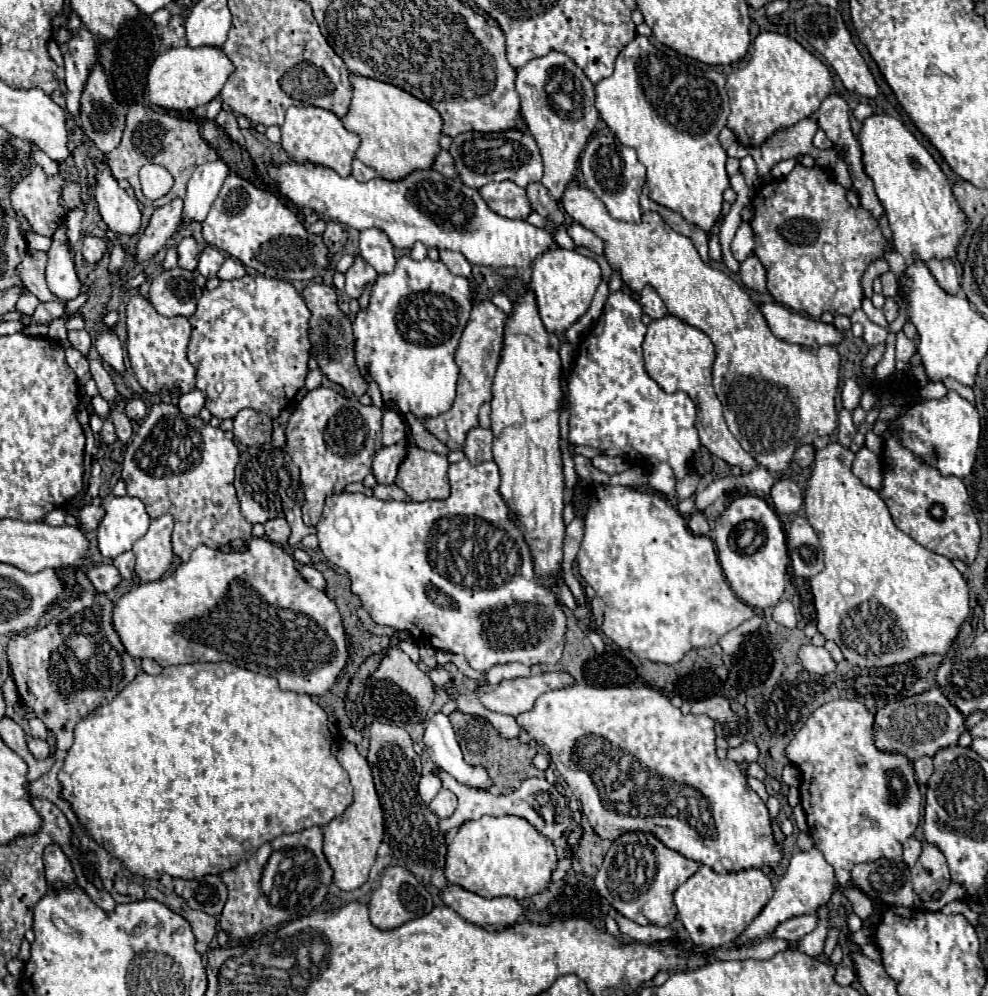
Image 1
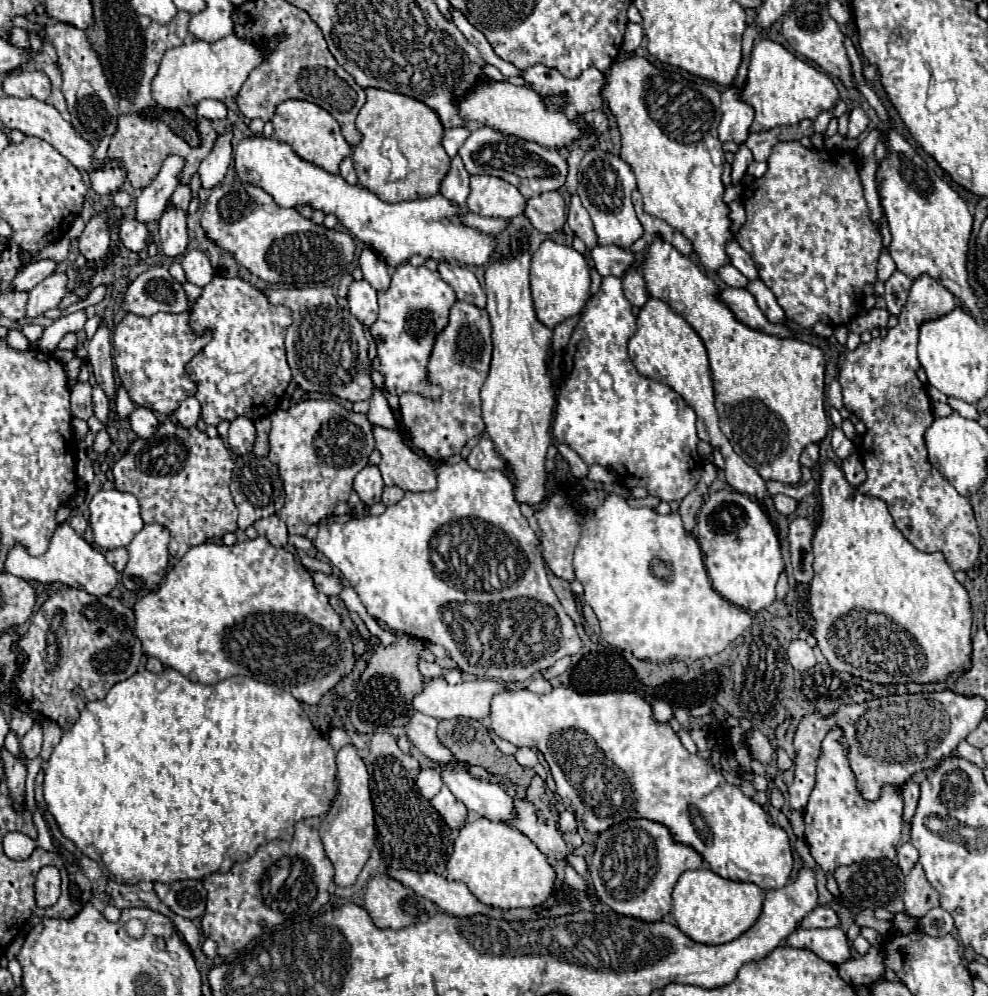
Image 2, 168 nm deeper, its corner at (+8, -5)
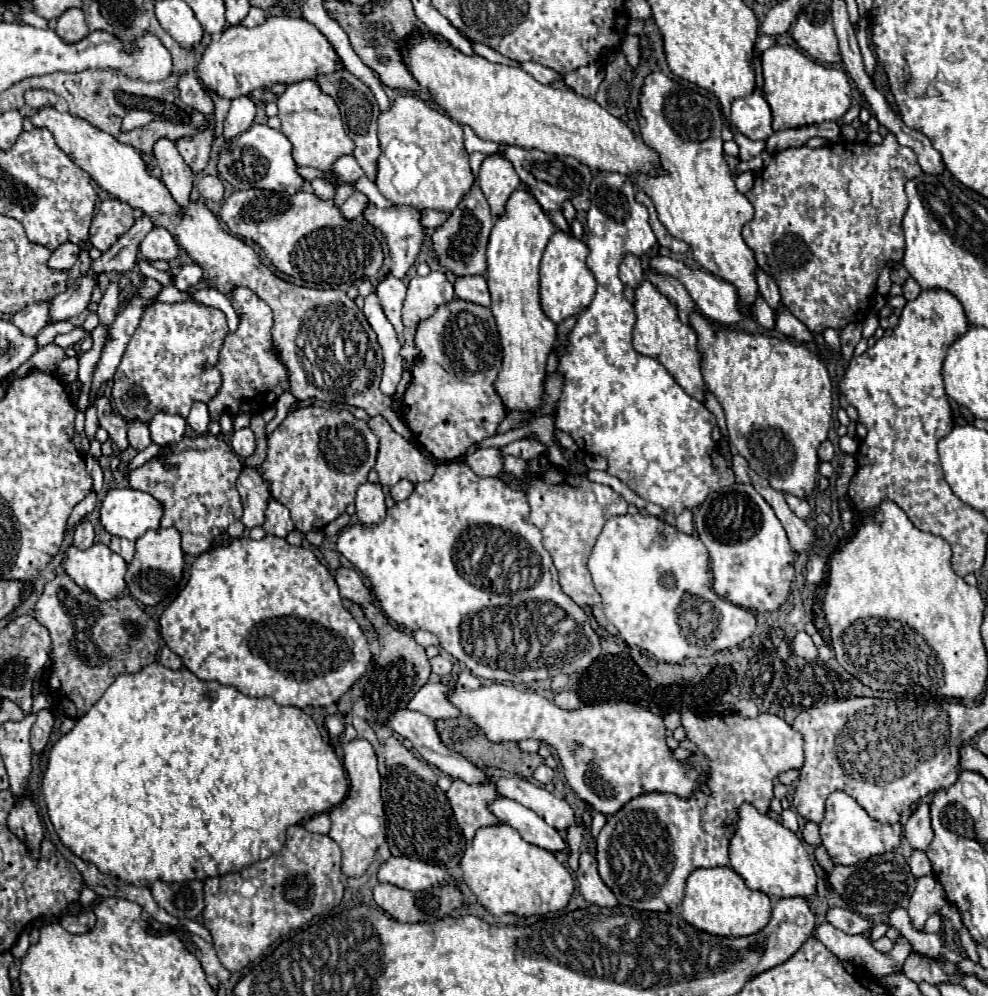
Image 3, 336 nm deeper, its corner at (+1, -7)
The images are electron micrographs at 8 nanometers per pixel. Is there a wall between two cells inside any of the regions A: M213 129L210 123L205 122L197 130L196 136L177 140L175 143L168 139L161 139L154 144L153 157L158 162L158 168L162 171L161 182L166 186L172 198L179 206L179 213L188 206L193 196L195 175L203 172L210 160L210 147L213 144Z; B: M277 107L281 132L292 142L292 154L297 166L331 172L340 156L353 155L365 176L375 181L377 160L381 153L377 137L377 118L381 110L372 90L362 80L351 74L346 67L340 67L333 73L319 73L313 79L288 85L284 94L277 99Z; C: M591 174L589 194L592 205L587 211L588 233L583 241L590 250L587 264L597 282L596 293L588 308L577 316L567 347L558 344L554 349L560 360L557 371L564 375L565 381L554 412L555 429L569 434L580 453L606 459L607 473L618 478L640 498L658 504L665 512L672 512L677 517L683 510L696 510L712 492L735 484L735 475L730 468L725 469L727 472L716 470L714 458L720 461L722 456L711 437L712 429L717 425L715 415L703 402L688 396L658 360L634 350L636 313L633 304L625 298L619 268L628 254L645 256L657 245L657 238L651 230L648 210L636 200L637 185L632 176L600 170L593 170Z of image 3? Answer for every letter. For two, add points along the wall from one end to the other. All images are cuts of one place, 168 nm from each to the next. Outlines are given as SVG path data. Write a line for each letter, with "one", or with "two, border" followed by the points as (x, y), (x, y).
A: two, border (175, 142), (176, 150), (194, 175)
B: two, border (313, 78), (318, 87), (339, 107), (343, 128), (354, 144), (353, 154)
C: one

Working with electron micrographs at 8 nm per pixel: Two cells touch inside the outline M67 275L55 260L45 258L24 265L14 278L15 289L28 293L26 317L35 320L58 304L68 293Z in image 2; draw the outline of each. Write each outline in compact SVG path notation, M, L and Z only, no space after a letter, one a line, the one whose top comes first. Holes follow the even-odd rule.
M49 258L30 262L24 265L21 272L14 278L13 286L17 290L29 293L39 282L58 270L60 270L59 263Z
M63 270L55 271L28 293L26 317L29 320L44 316L48 310L58 307L68 293L67 277Z

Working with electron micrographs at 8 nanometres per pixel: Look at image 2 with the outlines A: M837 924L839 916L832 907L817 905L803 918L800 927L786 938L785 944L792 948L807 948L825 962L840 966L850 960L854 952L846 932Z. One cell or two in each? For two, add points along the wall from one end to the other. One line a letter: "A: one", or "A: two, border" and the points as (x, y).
A: two, border (799, 927), (818, 928), (836, 927)

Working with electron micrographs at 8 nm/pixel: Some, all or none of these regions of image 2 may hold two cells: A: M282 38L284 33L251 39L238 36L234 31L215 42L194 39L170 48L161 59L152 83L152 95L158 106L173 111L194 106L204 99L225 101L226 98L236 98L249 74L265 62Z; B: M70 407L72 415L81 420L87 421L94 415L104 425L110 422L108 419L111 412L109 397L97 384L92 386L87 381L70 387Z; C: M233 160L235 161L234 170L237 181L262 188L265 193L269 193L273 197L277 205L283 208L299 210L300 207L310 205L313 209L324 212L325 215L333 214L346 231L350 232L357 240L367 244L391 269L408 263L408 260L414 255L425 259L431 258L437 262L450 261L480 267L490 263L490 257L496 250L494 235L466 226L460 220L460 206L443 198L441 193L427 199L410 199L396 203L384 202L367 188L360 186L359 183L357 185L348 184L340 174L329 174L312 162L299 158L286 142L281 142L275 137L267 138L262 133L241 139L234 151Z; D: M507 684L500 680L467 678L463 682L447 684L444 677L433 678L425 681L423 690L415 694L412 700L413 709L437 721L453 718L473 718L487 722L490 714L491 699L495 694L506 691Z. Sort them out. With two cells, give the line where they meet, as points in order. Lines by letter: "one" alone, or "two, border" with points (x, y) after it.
A: one
B: two, border (92, 386), (91, 401), (94, 414)
C: one
D: one

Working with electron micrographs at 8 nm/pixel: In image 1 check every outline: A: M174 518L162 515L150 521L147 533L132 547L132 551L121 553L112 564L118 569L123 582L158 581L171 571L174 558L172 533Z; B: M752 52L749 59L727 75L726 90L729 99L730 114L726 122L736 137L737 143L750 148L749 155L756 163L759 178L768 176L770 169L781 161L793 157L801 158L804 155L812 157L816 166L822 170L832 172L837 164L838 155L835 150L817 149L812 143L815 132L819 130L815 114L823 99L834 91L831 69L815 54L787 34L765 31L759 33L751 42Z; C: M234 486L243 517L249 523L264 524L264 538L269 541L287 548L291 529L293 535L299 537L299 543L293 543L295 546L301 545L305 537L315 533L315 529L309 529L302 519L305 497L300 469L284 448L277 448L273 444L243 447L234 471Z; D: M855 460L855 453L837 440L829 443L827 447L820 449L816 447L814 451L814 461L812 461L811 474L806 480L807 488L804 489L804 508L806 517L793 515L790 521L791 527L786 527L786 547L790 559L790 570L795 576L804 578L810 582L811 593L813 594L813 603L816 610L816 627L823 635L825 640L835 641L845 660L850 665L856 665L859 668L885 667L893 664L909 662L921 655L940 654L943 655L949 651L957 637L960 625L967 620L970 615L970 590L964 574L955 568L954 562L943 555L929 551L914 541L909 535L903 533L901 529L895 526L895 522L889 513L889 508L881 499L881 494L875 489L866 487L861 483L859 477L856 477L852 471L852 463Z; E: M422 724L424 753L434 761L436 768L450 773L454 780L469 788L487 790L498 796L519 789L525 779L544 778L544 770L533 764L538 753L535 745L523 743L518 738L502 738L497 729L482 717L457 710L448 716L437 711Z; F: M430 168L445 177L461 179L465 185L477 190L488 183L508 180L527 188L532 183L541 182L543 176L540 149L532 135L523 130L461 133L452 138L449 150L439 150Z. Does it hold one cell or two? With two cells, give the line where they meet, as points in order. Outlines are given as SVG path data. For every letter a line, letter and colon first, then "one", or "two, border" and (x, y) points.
A: two, border (132, 551), (135, 558), (134, 572), (137, 580)
B: two, border (814, 117), (802, 118), (791, 126), (774, 133), (764, 143), (749, 147)
C: two, border (263, 523), (269, 518), (282, 516), (291, 528)
D: two, border (806, 517), (806, 521), (816, 535), (823, 553), (823, 567), (808, 580)
E: two, border (448, 715), (462, 757), (471, 765), (479, 765), (487, 773), (491, 782), (487, 789)
F: two, border (448, 150), (454, 164), (458, 177)

